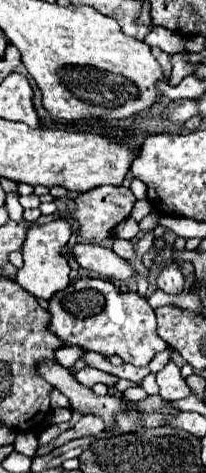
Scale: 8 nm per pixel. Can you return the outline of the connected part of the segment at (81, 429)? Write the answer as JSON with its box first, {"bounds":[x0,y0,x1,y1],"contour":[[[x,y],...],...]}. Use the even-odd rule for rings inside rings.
{"bounds":[35,416,104,456],"contour":[[[82,416],[72,428],[68,428],[66,432],[62,432],[54,442],[50,442],[48,446],[40,445],[35,456],[42,456],[42,454],[48,454],[52,452],[52,448],[56,446],[62,446],[74,438],[82,438],[82,436],[98,436],[100,432],[104,430],[104,424],[98,416]]]}

